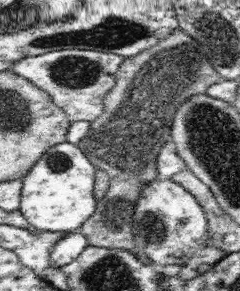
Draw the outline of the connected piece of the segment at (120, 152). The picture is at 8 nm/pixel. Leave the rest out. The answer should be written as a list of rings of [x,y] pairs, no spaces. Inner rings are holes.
[[[179,28],[173,30],[169,37],[157,42],[157,46],[151,46],[137,56],[125,57],[116,72],[115,86],[105,94],[103,114],[91,122],[87,136],[76,144],[95,165],[96,170],[105,170],[109,174],[111,182],[105,197],[98,202],[93,217],[83,222],[78,229],[90,246],[125,250],[140,257],[145,264],[154,265],[149,257],[141,254],[132,232],[132,218],[139,194],[145,186],[149,186],[149,182],[160,178],[156,160],[161,147],[171,140],[170,128],[177,107],[193,95],[206,93],[212,84],[221,81],[223,77],[215,71],[198,42]]]

